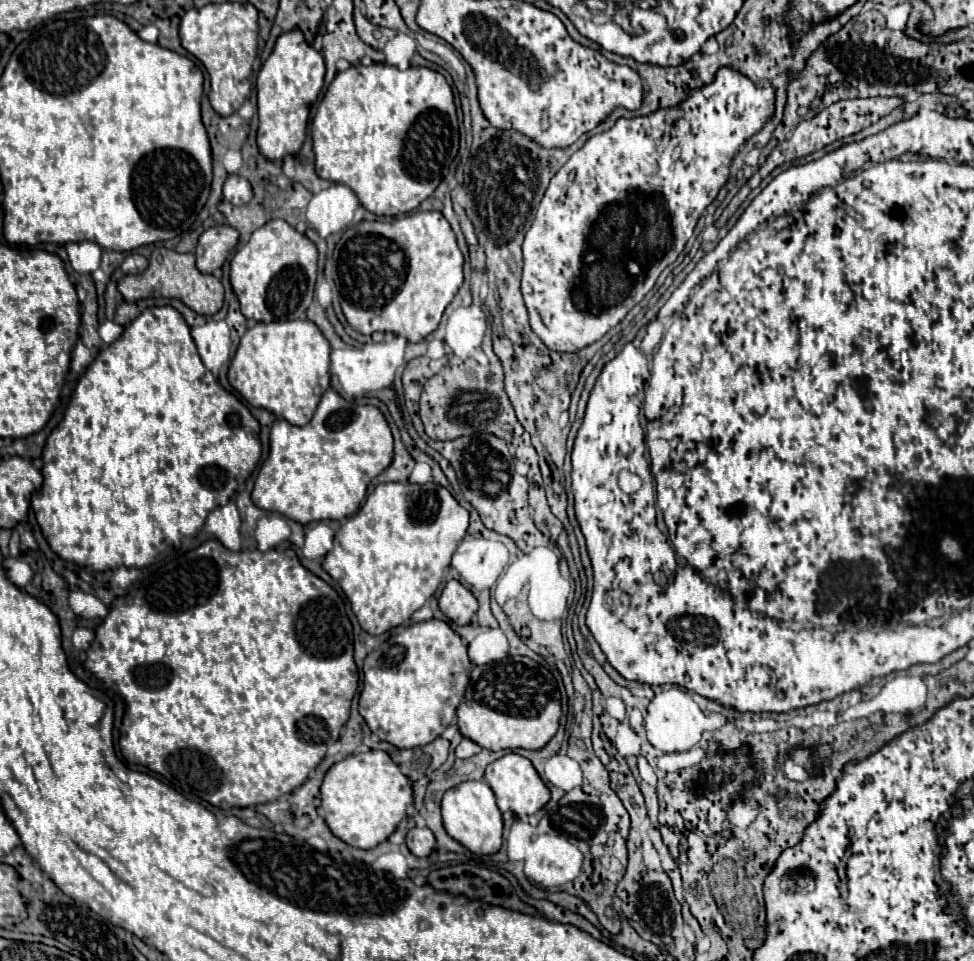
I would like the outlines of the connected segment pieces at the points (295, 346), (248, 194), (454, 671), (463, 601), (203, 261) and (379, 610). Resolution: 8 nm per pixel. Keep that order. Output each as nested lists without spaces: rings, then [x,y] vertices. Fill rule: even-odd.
[[[308,319],[256,323],[240,339],[228,369],[228,381],[252,407],[262,407],[292,425],[306,425],[320,401],[314,389],[328,389],[328,357],[328,341]]]
[[[228,175],[224,181],[224,199],[232,205],[244,205],[252,199],[252,187],[250,183],[240,175]]]
[[[422,621],[406,627],[400,635],[392,635],[378,649],[374,649],[364,661],[364,687],[358,699],[358,711],[368,723],[370,731],[382,741],[392,743],[398,749],[414,749],[432,743],[448,721],[454,719],[456,707],[464,697],[472,663],[468,659],[462,639],[444,621]]]
[[[448,581],[440,599],[438,599],[440,611],[456,625],[468,625],[472,621],[472,615],[478,609],[476,597],[460,583],[460,581]]]
[[[216,225],[204,231],[196,245],[196,267],[202,273],[214,273],[220,269],[228,253],[238,243],[238,231],[228,225]]]
[[[380,483],[368,495],[362,509],[350,517],[334,537],[334,549],[324,557],[324,571],[342,587],[352,611],[364,631],[382,635],[418,611],[440,587],[450,557],[468,529],[468,511],[438,483],[408,485],[408,483]]]

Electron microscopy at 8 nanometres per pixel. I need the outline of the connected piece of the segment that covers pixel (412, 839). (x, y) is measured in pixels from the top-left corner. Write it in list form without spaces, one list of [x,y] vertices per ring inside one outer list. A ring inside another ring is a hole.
[[[414,827],[406,835],[406,845],[408,845],[408,849],[410,849],[412,855],[416,855],[416,857],[428,857],[432,853],[434,845],[436,845],[436,839],[434,839],[434,833],[428,827],[424,827],[424,829]]]

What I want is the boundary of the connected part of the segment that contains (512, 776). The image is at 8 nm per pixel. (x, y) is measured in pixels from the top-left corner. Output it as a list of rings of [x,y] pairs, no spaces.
[[[508,753],[508,755],[496,759],[494,763],[490,763],[486,767],[484,781],[492,787],[500,811],[512,811],[518,817],[534,815],[538,809],[542,809],[550,801],[548,787],[542,783],[542,779],[538,777],[532,763],[526,757],[518,755],[518,753]]]

